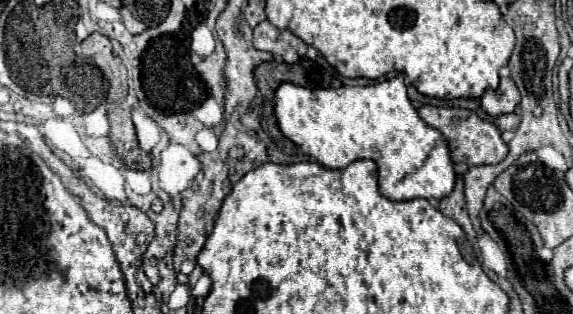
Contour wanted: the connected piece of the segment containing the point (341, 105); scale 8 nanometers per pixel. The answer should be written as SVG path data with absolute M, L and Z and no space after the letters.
M403 77L381 81L375 85L339 87L339 89L305 89L293 83L283 83L275 91L275 115L281 133L291 139L303 153L315 157L327 169L343 169L357 159L371 159L379 169L379 191L391 201L409 199L443 199L455 187L455 171L449 153L449 143L441 131L429 127L411 105Z

